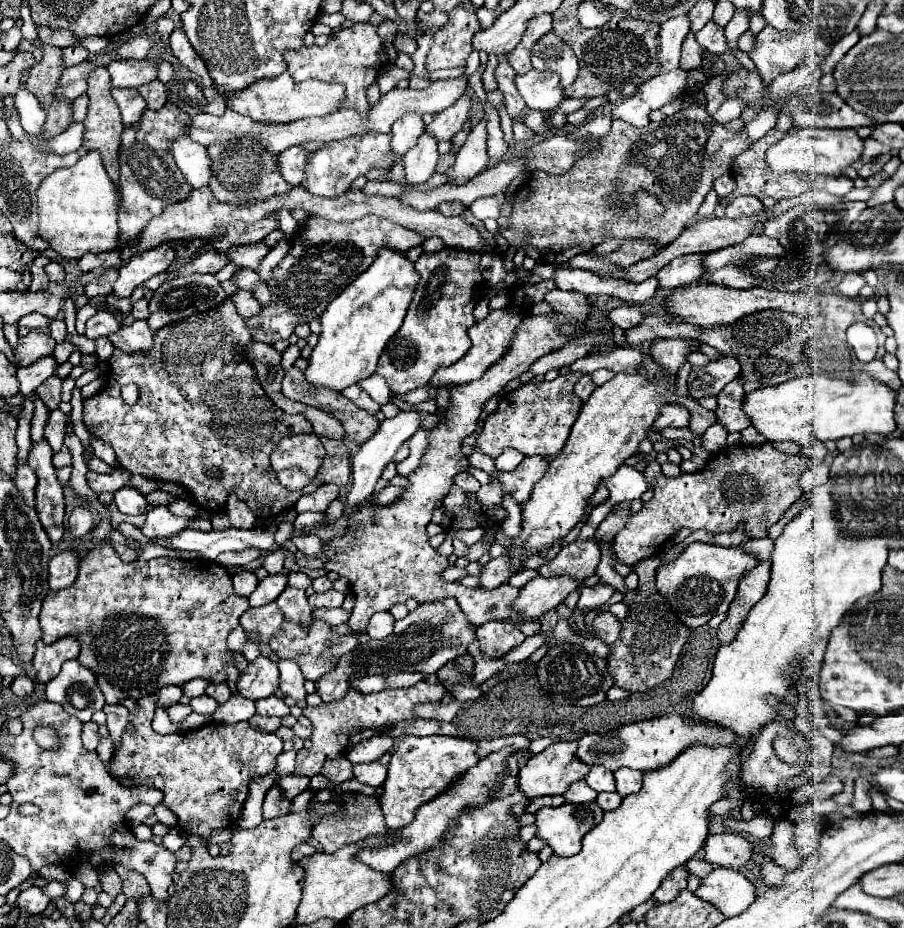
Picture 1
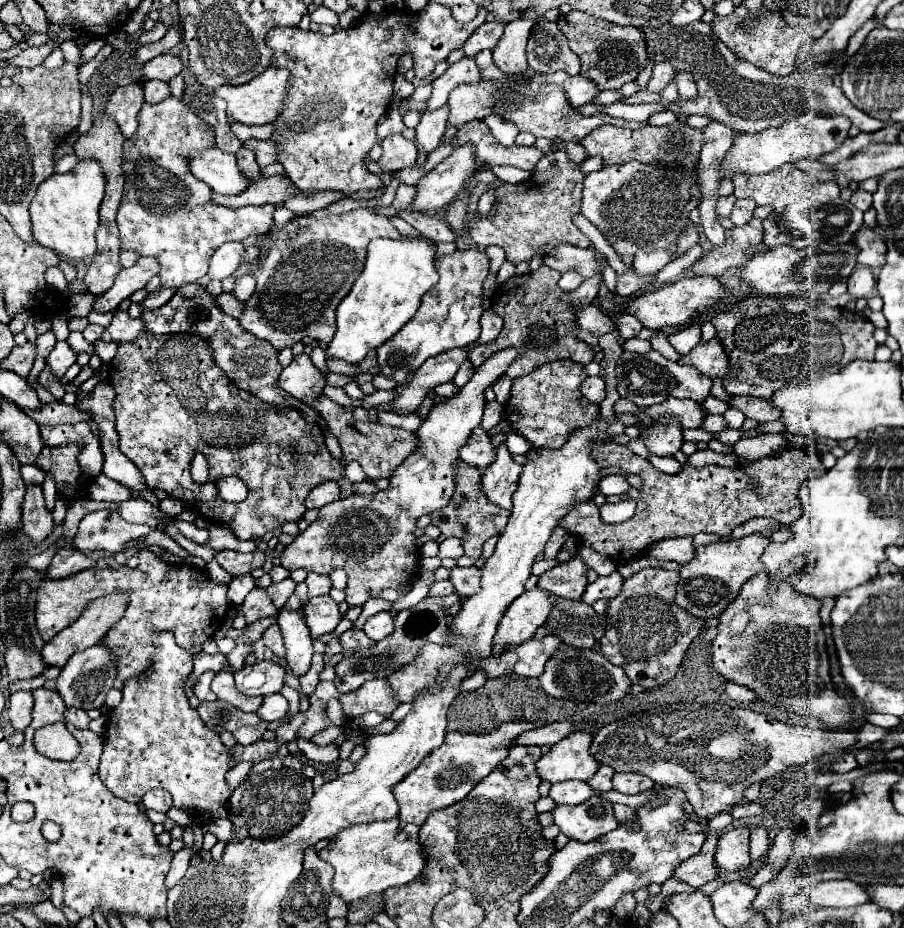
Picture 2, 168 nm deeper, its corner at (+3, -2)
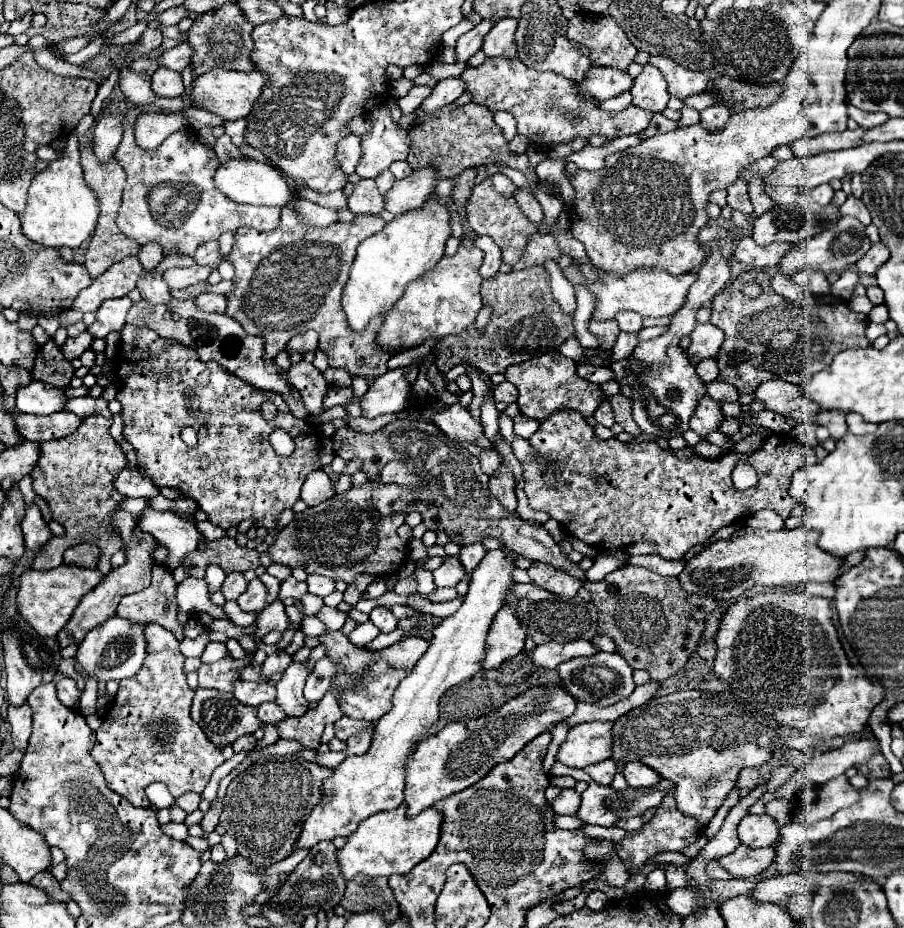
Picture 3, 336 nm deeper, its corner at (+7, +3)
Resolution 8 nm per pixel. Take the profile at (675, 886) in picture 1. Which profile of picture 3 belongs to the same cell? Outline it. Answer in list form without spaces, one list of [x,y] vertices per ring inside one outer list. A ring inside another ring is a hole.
[[[741,844],[733,854],[723,856],[717,862],[735,878],[753,878],[765,872],[773,864],[773,858],[775,858],[773,848],[751,850]]]

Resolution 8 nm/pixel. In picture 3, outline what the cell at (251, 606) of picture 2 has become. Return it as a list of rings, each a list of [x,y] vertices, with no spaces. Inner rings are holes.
[[[255,578],[249,582],[249,588],[239,596],[237,604],[243,612],[261,612],[267,606],[267,588],[265,584]]]

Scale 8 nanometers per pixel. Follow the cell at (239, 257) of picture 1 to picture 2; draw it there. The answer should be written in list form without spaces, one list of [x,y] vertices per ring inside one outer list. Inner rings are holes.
[[[223,243],[211,257],[209,261],[209,277],[211,279],[225,279],[229,277],[239,265],[241,265],[241,257],[243,257],[245,247],[241,243]]]

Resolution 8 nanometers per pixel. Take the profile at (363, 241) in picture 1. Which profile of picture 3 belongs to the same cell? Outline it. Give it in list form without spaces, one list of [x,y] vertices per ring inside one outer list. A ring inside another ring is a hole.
[[[289,208],[281,210],[279,226],[271,232],[257,232],[253,228],[239,228],[235,232],[235,244],[229,254],[229,262],[235,266],[235,290],[227,294],[229,306],[227,316],[235,318],[247,334],[263,336],[265,344],[265,358],[275,358],[279,352],[285,350],[287,342],[305,332],[315,330],[319,334],[319,348],[329,356],[329,368],[343,368],[349,372],[351,378],[361,376],[381,376],[387,372],[387,360],[391,358],[389,352],[383,352],[377,348],[377,328],[381,326],[381,318],[373,318],[365,332],[353,332],[347,326],[347,318],[341,310],[341,292],[347,284],[349,268],[355,260],[357,246],[365,238],[377,234],[383,230],[385,220],[381,216],[355,216],[353,222],[335,222],[327,228],[311,228],[309,224],[303,224],[295,212]]]

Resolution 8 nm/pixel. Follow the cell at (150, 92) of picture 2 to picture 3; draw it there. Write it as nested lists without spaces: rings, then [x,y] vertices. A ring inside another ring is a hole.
[[[159,68],[153,76],[151,76],[151,88],[157,96],[167,96],[167,98],[175,98],[183,94],[183,82],[181,82],[181,74],[179,72],[171,72],[167,68]]]

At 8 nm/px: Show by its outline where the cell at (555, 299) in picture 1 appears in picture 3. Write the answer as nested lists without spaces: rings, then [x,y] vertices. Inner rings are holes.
[[[591,318],[589,320],[589,330],[597,336],[597,340],[601,342],[601,348],[603,350],[611,350],[615,340],[617,340],[617,334],[619,334],[619,328],[617,328],[617,320],[595,320]]]

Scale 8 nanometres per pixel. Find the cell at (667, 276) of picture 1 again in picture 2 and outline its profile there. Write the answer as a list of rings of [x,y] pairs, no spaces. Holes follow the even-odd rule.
[[[751,219],[751,223],[743,227],[733,227],[725,233],[727,241],[719,249],[711,249],[707,255],[703,255],[695,265],[695,275],[711,275],[721,277],[729,269],[741,267],[745,261],[749,261],[751,247],[759,247],[761,251],[767,251],[763,243],[763,227],[759,219]]]

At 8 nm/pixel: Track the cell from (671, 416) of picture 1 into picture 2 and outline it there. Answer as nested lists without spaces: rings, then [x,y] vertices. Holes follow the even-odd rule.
[[[671,399],[659,405],[641,407],[641,411],[653,419],[657,419],[659,415],[677,415],[683,429],[697,429],[703,425],[703,419],[705,419],[703,405],[691,399]]]

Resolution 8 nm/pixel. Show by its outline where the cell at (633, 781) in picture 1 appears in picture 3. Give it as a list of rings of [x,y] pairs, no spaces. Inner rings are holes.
[[[629,762],[623,768],[623,776],[627,780],[629,786],[633,788],[647,788],[647,786],[655,786],[661,778],[655,774],[655,770],[647,768],[645,764],[639,762]]]

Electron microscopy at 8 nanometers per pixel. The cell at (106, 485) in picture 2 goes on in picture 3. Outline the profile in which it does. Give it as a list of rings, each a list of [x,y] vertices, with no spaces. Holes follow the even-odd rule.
[[[123,468],[119,476],[113,480],[113,484],[115,484],[115,490],[119,490],[119,494],[127,498],[149,498],[159,492],[155,484],[147,476],[143,476],[139,468],[135,468],[133,472],[129,468]]]

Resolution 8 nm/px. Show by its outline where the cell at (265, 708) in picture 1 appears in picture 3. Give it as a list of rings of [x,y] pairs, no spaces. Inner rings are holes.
[[[263,702],[259,708],[257,708],[257,716],[261,722],[279,722],[285,718],[285,712],[279,710],[279,704],[275,702]]]

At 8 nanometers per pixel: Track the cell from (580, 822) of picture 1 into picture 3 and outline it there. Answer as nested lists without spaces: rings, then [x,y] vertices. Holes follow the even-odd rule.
[[[595,782],[589,784],[589,788],[581,794],[581,806],[575,812],[575,818],[579,818],[585,824],[597,824],[597,826],[613,826],[617,820],[621,818],[629,818],[629,816],[641,816],[647,808],[659,806],[663,800],[665,792],[649,792],[645,794],[645,790],[639,788],[627,788],[623,792],[613,790],[611,786],[599,786]]]

